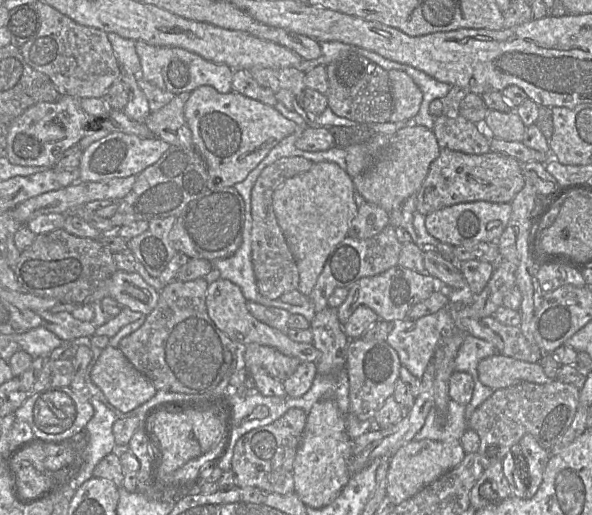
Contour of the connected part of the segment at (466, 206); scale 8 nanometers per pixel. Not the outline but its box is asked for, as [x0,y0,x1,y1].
[425,201,511,247]

